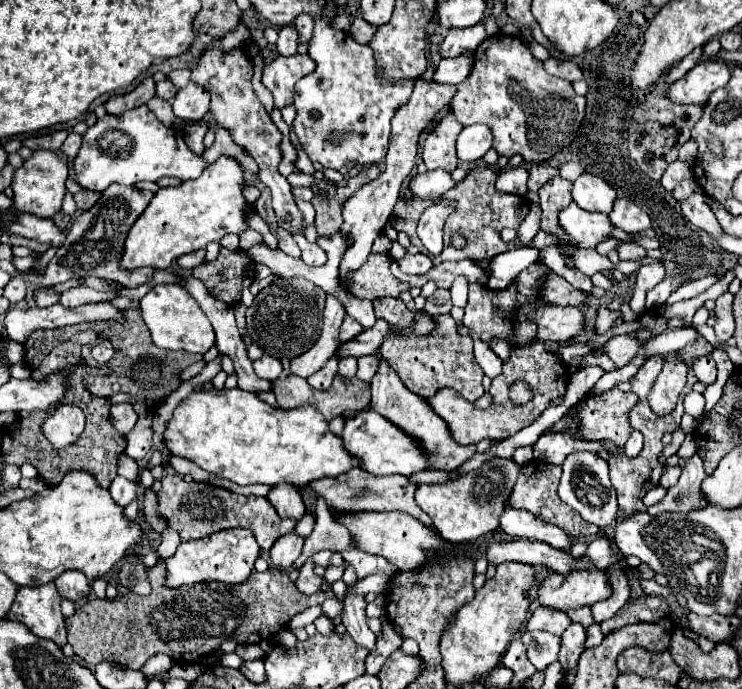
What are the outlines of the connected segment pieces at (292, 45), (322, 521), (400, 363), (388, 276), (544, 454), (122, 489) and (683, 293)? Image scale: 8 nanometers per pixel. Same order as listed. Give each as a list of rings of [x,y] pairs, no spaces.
[[[292,25],[282,27],[282,31],[278,33],[278,41],[276,41],[276,53],[282,57],[290,57],[296,53],[296,47],[298,47],[296,29]]]
[[[316,495],[316,527],[304,543],[304,549],[296,561],[296,569],[300,569],[304,565],[304,561],[308,557],[312,557],[316,551],[322,551],[322,549],[344,551],[344,549],[352,549],[352,547],[354,545],[352,545],[352,537],[348,537],[348,531],[332,521],[332,515],[328,511],[324,497]]]
[[[436,315],[434,321],[436,321],[436,329],[428,335],[402,335],[402,333],[388,335],[381,345],[380,354],[398,373],[402,383],[412,393],[424,399],[430,399],[442,387],[456,389],[468,401],[480,399],[484,395],[484,387],[482,387],[484,373],[474,359],[472,339],[460,337],[456,333],[456,325],[450,315]]]
[[[370,253],[368,261],[346,277],[348,289],[358,299],[380,299],[380,297],[398,297],[402,291],[410,289],[408,283],[398,281],[390,271],[390,257]]]
[[[544,433],[538,437],[538,441],[534,443],[534,459],[538,461],[548,461],[548,463],[562,463],[570,453],[576,451],[598,451],[604,449],[602,441],[582,441],[576,439],[574,435],[566,435],[566,433]]]
[[[116,477],[112,481],[112,485],[110,485],[108,491],[110,491],[110,495],[112,495],[112,499],[114,499],[116,505],[126,507],[136,497],[136,483],[134,481],[128,481],[124,477]]]
[[[708,275],[708,277],[702,277],[702,279],[696,279],[696,281],[690,281],[686,285],[682,285],[678,291],[674,291],[668,301],[670,303],[676,303],[676,301],[682,301],[682,299],[692,299],[696,295],[700,295],[702,291],[706,291],[710,285],[716,283],[716,275]]]

